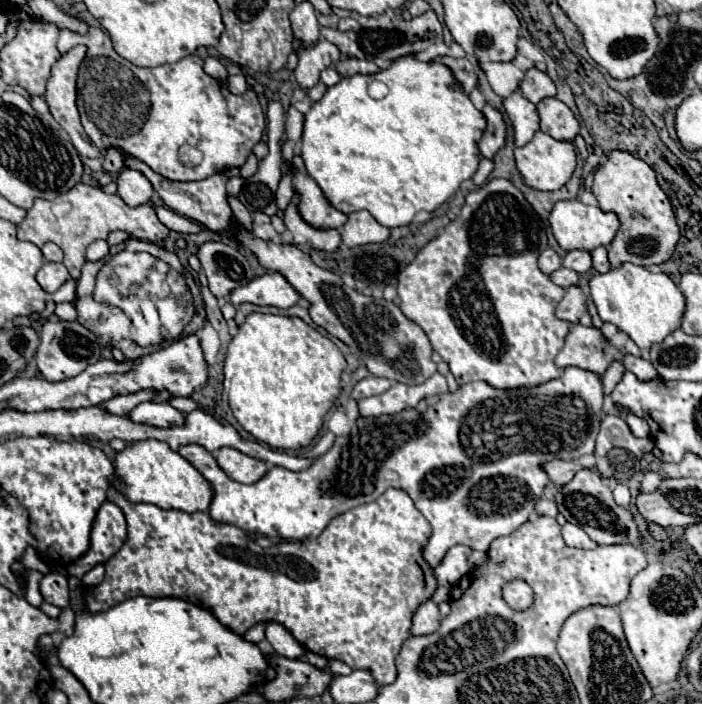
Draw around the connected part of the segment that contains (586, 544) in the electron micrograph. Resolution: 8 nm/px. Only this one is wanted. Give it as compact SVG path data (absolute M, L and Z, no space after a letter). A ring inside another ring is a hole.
M574 524L562 526L562 536L564 536L568 546L574 546L574 548L596 548L596 544L590 540L590 536L580 526L574 526Z

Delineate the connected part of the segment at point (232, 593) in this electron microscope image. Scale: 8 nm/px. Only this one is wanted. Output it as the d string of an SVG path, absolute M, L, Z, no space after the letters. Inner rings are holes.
M110 486L108 488L108 500L112 504L116 504L122 512L124 512L124 518L126 522L130 524L128 526L128 538L126 542L122 544L122 548L106 562L106 576L104 580L98 584L98 586L82 586L82 596L84 596L84 610L90 612L90 614L96 614L96 612L104 612L116 604L120 604L122 600L128 600L128 598L134 598L134 596L174 596L174 598L182 598L182 600L188 600L200 608L206 608L210 610L222 624L226 624L228 628L232 628L234 632L240 632L244 634L246 630L250 630L256 622L278 622L282 624L304 648L308 648L310 652L316 652L324 658L336 658L336 660L342 660L346 662L352 670L368 670L372 674L372 678L376 680L378 686L384 686L384 684L392 684L394 678L396 678L396 666L394 666L394 660L396 660L396 654L400 652L400 646L412 636L410 634L410 628L412 628L412 616L414 616L414 610L424 602L428 600L434 590L436 590L436 578L432 574L432 568L424 562L422 558L422 548L430 536L430 524L424 520L424 516L416 510L416 506L412 504L412 500L408 498L406 492L400 492L400 490L386 490L380 498L376 498L374 502L370 504L362 504L362 506L356 506L340 516L336 516L328 528L318 536L318 538L308 538L308 540L294 540L294 542L278 542L278 544L272 544L270 548L260 548L242 528L234 526L234 524L224 524L224 522L216 522L212 520L212 516L208 512L196 512L196 514L186 514L186 512L178 512L178 510L160 510L158 506L154 504L136 504L136 502L130 502L116 486Z

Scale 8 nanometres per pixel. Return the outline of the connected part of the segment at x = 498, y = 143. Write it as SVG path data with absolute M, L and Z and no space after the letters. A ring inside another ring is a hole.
M488 102L484 104L482 108L482 114L488 122L480 142L478 142L478 148L480 148L480 154L484 158L492 158L500 148L504 148L504 142L506 142L506 122L502 118L502 114L490 106Z

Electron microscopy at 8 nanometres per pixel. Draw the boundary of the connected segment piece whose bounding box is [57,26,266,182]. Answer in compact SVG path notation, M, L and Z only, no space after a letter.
M90 26L86 36L61 30L57 48L61 54L72 44L86 44L88 52L78 72L78 112L84 132L96 148L116 148L124 158L138 158L148 164L154 172L168 180L202 180L228 168L240 168L246 162L248 152L262 138L266 120L254 90L248 94L234 96L222 82L216 82L202 70L202 58L190 54L174 64L162 64L156 68L138 68L116 54L110 36L102 28Z

